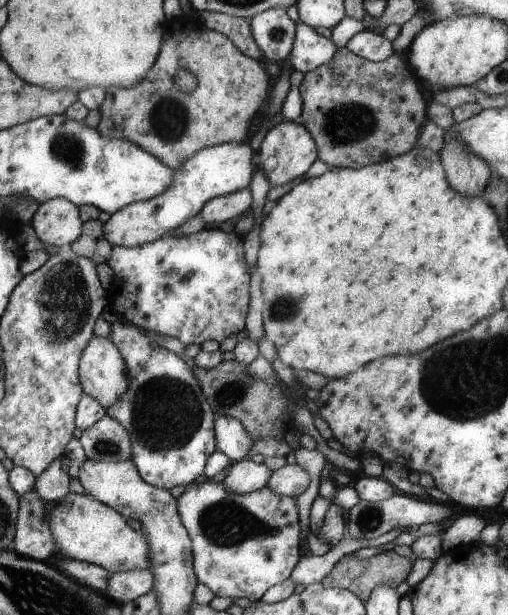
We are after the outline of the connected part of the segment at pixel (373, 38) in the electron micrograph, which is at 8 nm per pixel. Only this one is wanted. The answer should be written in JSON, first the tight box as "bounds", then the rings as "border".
{"bounds":[347,28,396,62],"border":[[[365,28],[355,34],[347,43],[347,49],[362,58],[374,62],[388,60],[396,51],[392,48],[392,41]]]}

